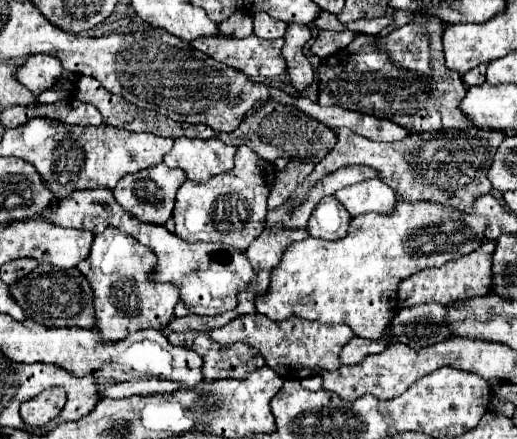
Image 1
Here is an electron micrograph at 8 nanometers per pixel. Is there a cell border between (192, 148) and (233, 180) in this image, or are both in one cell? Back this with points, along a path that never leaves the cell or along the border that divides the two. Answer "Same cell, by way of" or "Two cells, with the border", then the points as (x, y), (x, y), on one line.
Two cells, with the border (187, 180), (194, 181), (194, 183), (207, 183), (215, 176), (231, 171), (235, 165), (237, 148)

